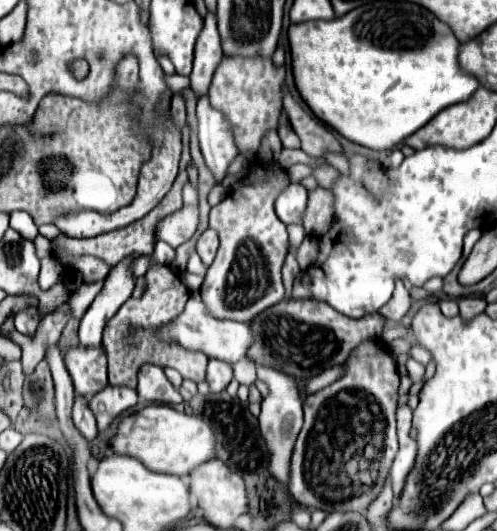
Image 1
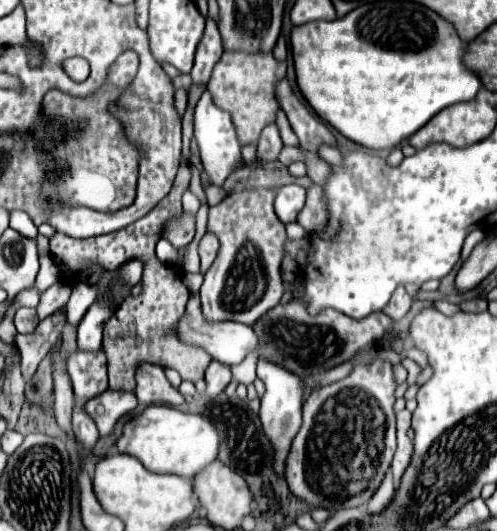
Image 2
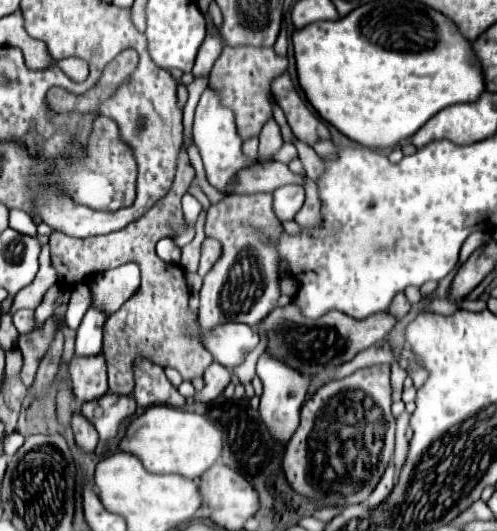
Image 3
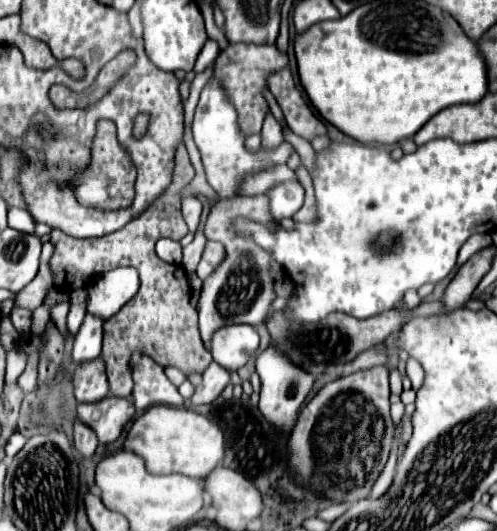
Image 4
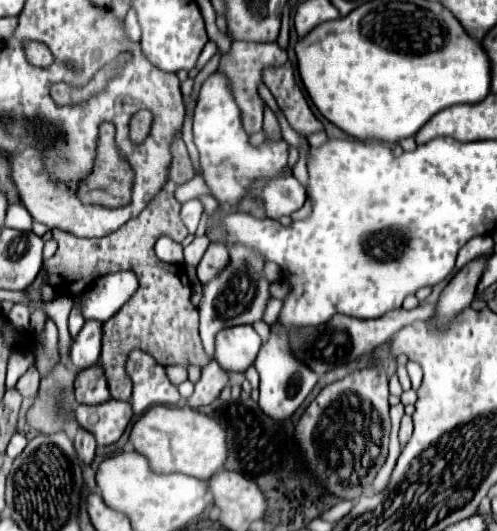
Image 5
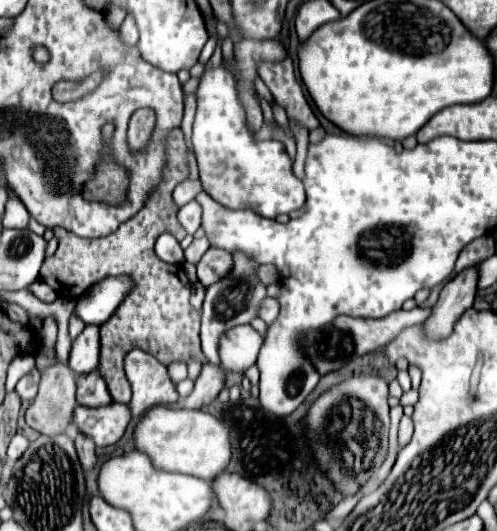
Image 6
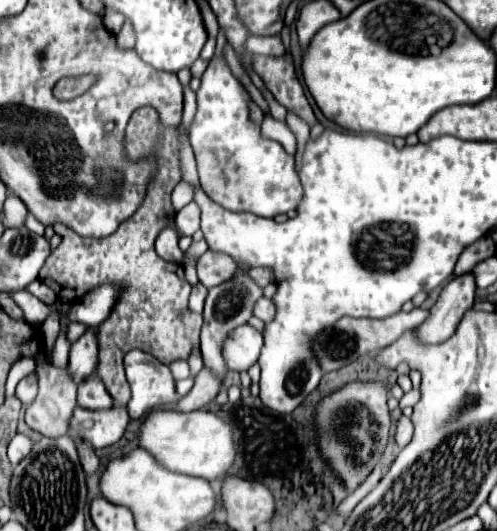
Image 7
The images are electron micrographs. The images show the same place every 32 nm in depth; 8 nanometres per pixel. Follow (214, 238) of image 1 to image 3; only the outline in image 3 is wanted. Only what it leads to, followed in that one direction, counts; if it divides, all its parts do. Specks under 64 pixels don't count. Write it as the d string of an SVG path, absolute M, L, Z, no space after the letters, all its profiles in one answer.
M204 238L202 242L202 258L200 258L200 268L198 268L198 274L200 276L206 276L212 268L212 264L220 258L220 250L222 250L222 244L214 238Z

